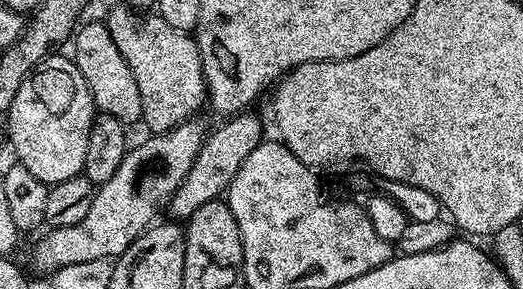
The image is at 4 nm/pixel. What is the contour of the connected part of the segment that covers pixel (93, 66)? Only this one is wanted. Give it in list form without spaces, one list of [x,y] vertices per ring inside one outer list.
[[[105,23],[85,24],[72,37],[72,59],[92,94],[95,109],[104,114],[112,114],[127,126],[133,125],[133,120],[141,121],[140,86],[136,86],[136,78],[132,78],[132,70],[124,54],[120,54],[120,46],[112,42],[109,27]]]

